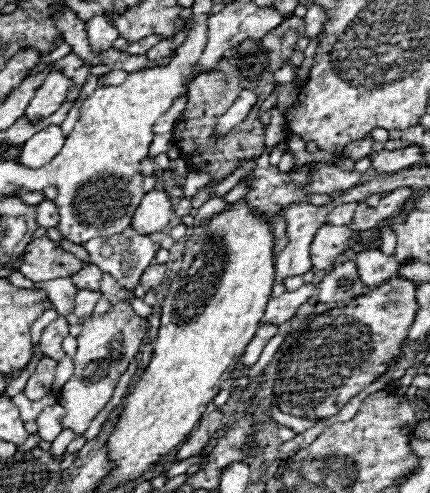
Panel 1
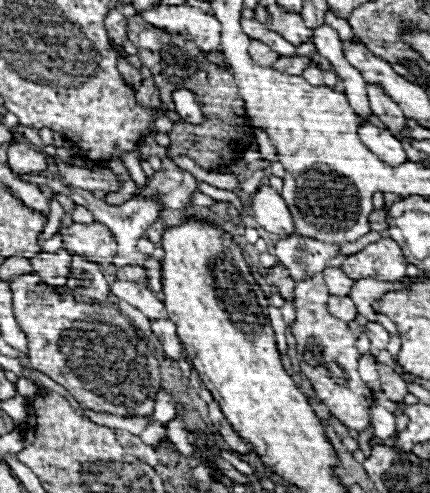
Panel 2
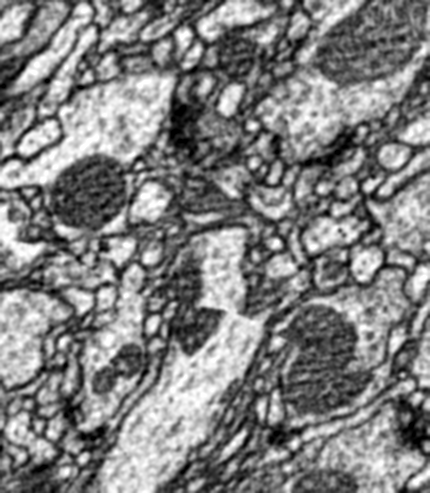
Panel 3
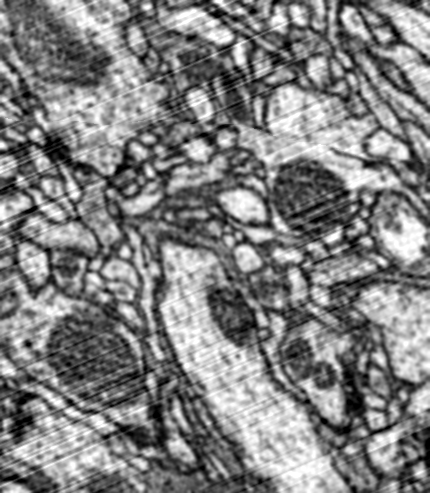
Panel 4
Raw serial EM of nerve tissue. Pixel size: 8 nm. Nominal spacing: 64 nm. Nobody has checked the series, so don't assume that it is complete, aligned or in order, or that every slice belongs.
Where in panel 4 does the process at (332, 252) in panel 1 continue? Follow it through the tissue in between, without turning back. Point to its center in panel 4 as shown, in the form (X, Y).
(74, 234)

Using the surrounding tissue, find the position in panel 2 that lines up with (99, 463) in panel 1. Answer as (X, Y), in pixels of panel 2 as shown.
(330, 463)

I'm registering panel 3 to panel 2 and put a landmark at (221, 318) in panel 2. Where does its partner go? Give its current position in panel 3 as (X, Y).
(221, 324)

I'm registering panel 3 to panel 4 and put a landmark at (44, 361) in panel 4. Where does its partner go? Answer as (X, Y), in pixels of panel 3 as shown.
(356, 356)

